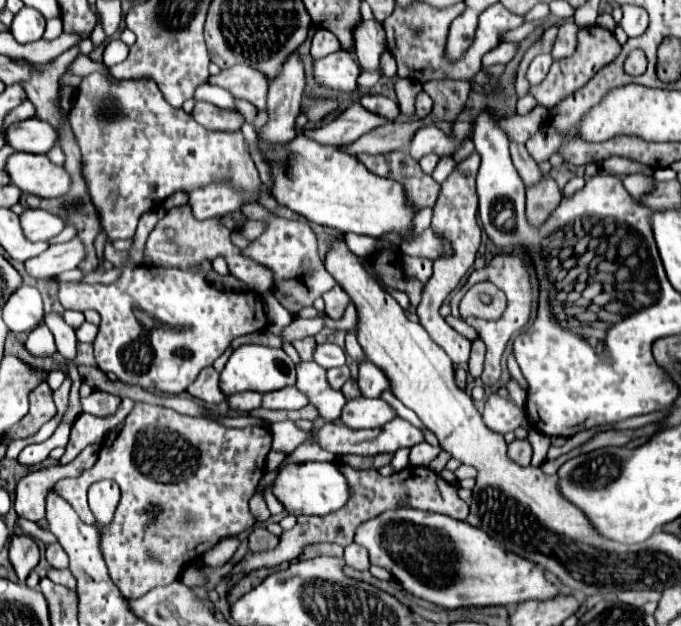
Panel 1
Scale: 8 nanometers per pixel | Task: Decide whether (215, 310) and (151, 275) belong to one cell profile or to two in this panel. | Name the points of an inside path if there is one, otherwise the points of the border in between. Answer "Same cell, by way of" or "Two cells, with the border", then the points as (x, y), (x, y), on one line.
Same cell, by way of (214, 303), (179, 303)

